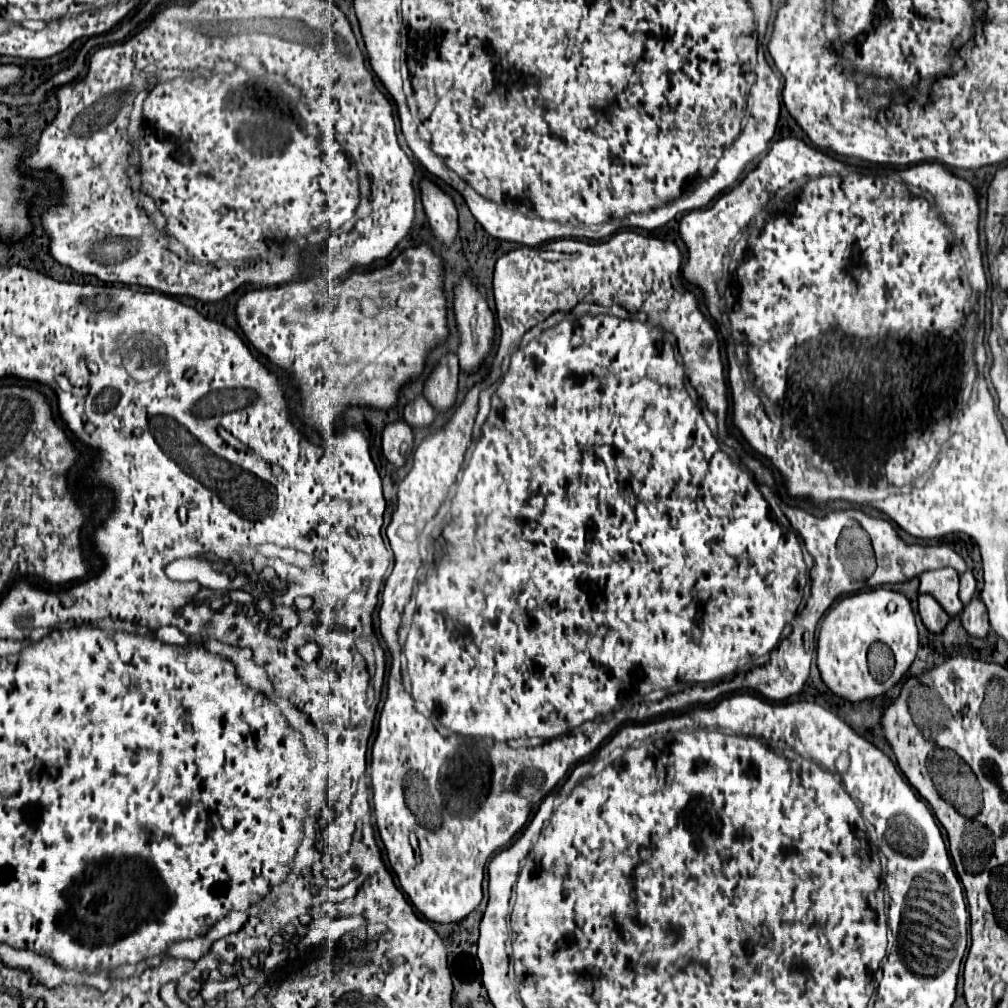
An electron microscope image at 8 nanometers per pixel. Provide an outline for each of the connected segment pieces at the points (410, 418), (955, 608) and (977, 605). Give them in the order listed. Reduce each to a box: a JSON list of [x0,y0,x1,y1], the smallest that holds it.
[[404,396,434,426],[920,566,964,616],[960,596,990,638]]

